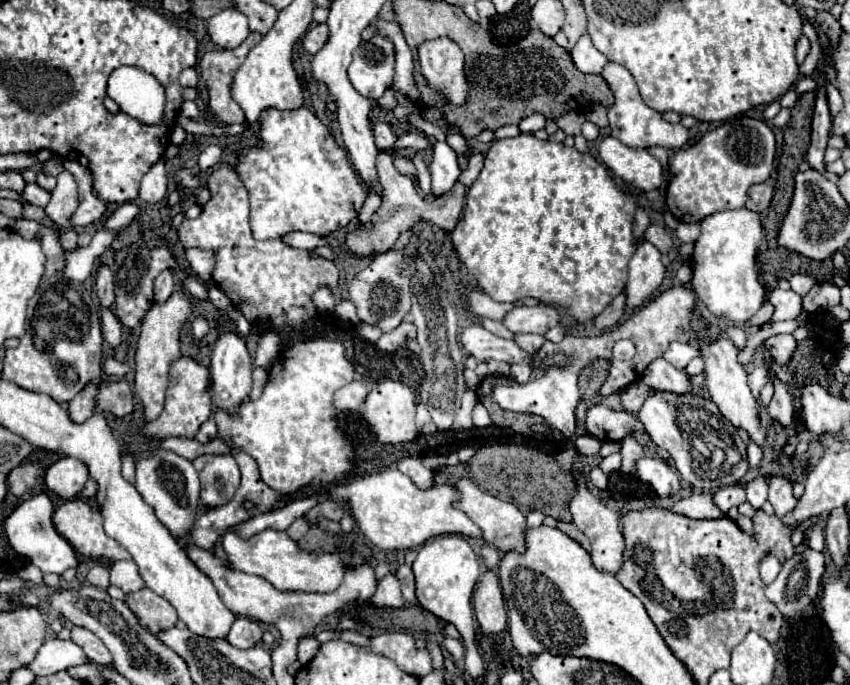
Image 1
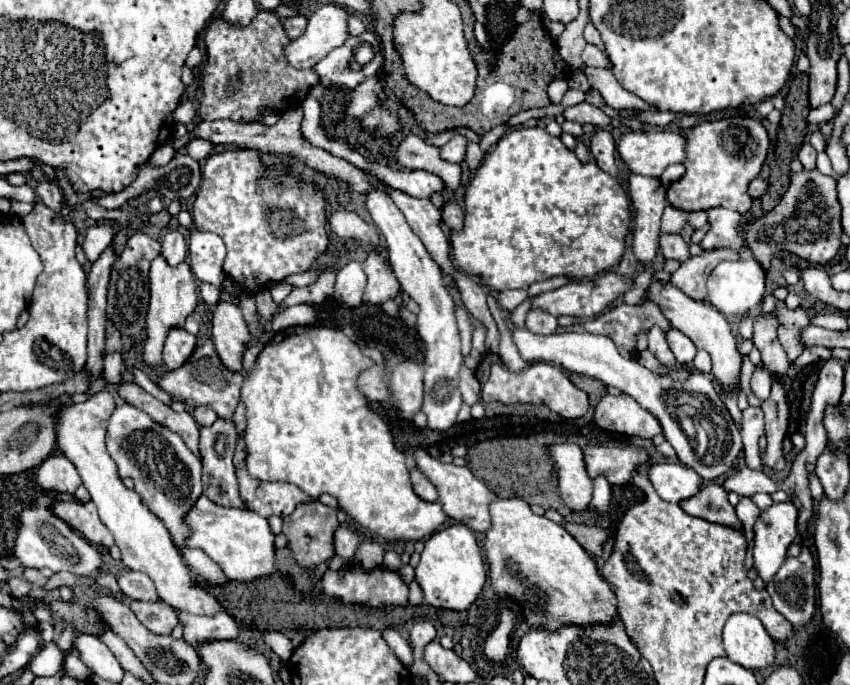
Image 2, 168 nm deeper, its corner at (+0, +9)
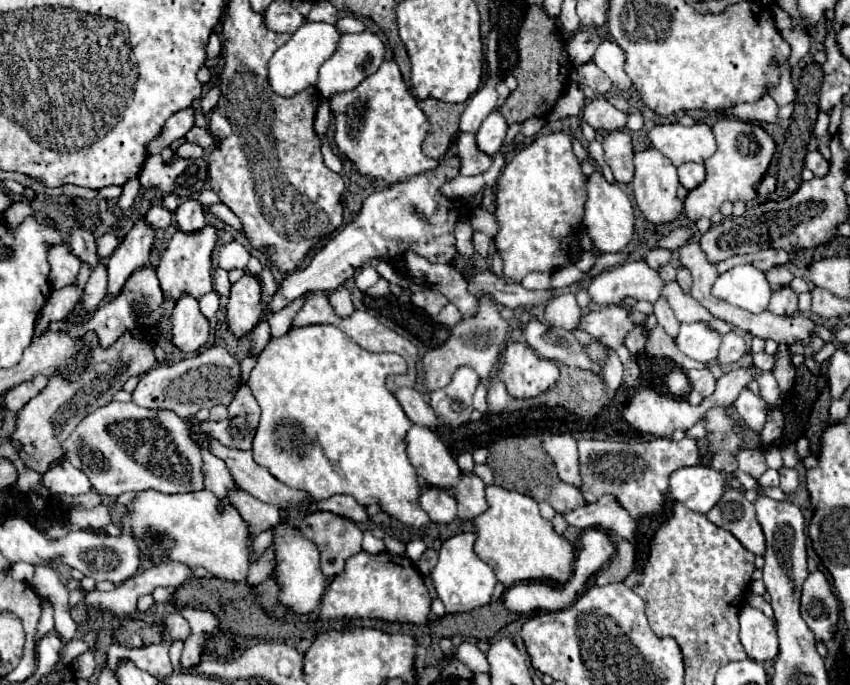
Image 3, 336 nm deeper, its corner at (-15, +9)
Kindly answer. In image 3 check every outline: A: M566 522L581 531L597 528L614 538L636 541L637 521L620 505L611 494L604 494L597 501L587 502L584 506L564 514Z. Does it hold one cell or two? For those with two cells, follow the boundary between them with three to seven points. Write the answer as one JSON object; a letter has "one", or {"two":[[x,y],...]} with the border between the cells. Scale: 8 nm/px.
{"A":"one"}

